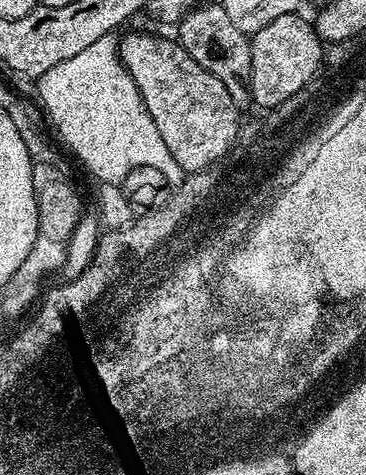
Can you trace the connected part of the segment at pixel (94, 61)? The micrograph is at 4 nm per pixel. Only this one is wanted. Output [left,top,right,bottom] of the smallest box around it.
[36,35,185,186]

